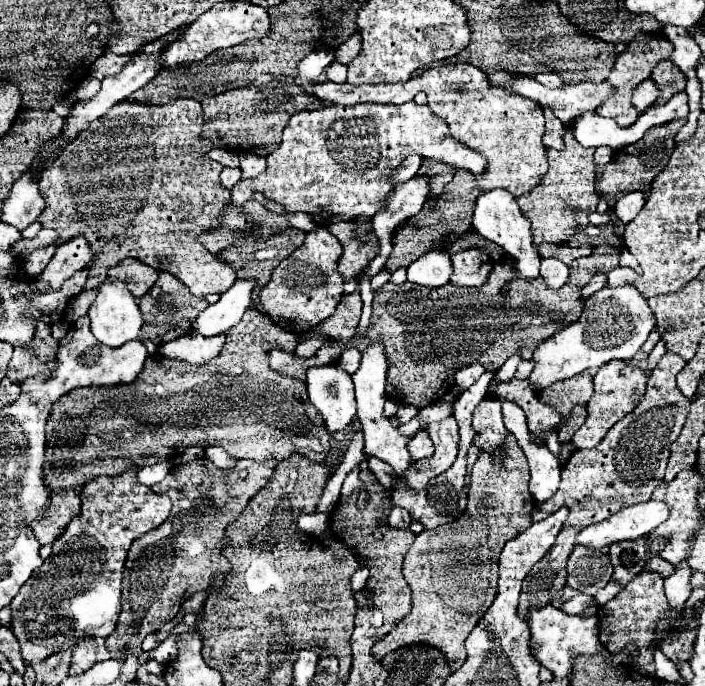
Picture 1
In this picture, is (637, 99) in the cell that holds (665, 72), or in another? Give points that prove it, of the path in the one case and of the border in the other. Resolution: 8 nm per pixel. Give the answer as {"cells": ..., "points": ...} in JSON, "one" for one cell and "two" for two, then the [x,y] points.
{"cells":"two","points":[[650,78],[653,81],[653,84],[656,85],[657,89],[657,99],[651,104],[651,108]]}

